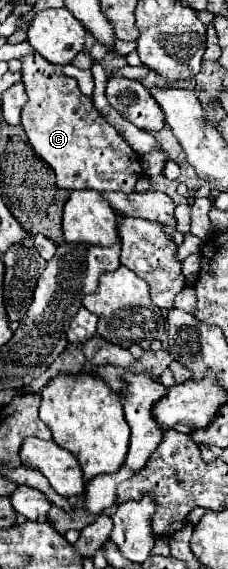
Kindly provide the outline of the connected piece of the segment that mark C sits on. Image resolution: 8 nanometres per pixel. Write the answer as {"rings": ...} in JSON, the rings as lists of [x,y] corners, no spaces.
{"rings":[[[37,52],[21,58],[21,74],[27,92],[27,104],[21,112],[21,126],[35,154],[45,160],[57,178],[57,186],[65,190],[121,190],[131,192],[143,168],[139,156],[125,138],[103,120],[93,102],[79,90],[77,80],[61,72],[61,68],[43,60]]]}

